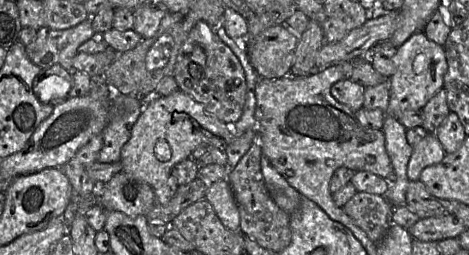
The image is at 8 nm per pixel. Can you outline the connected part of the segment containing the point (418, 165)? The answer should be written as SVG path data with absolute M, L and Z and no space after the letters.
M428 133L413 146L413 153L408 163L407 176L410 181L420 179L421 172L429 166L442 161L446 152L434 133Z

